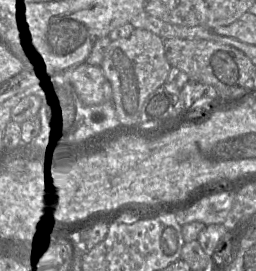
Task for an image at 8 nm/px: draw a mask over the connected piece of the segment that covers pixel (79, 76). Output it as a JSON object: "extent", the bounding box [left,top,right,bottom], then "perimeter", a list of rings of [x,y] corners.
{"extent":[69,62,112,105],"perimeter":[[[83,62],[69,67],[76,93],[84,104],[98,105],[112,100],[112,87],[100,66]]]}

